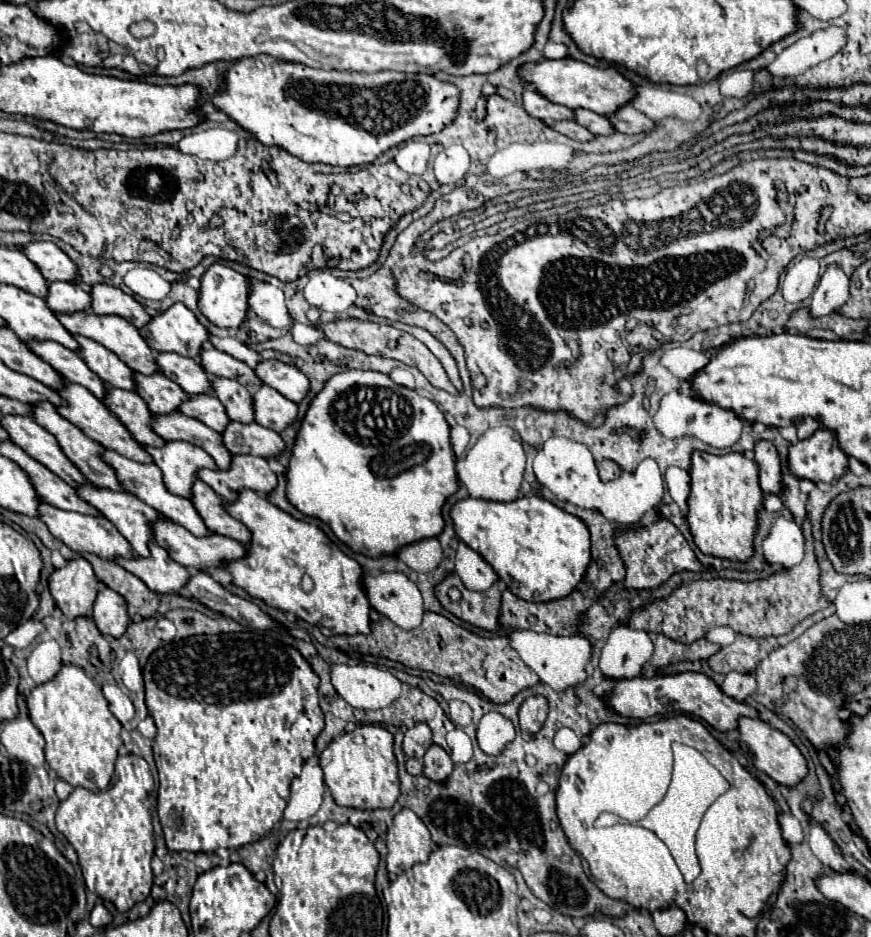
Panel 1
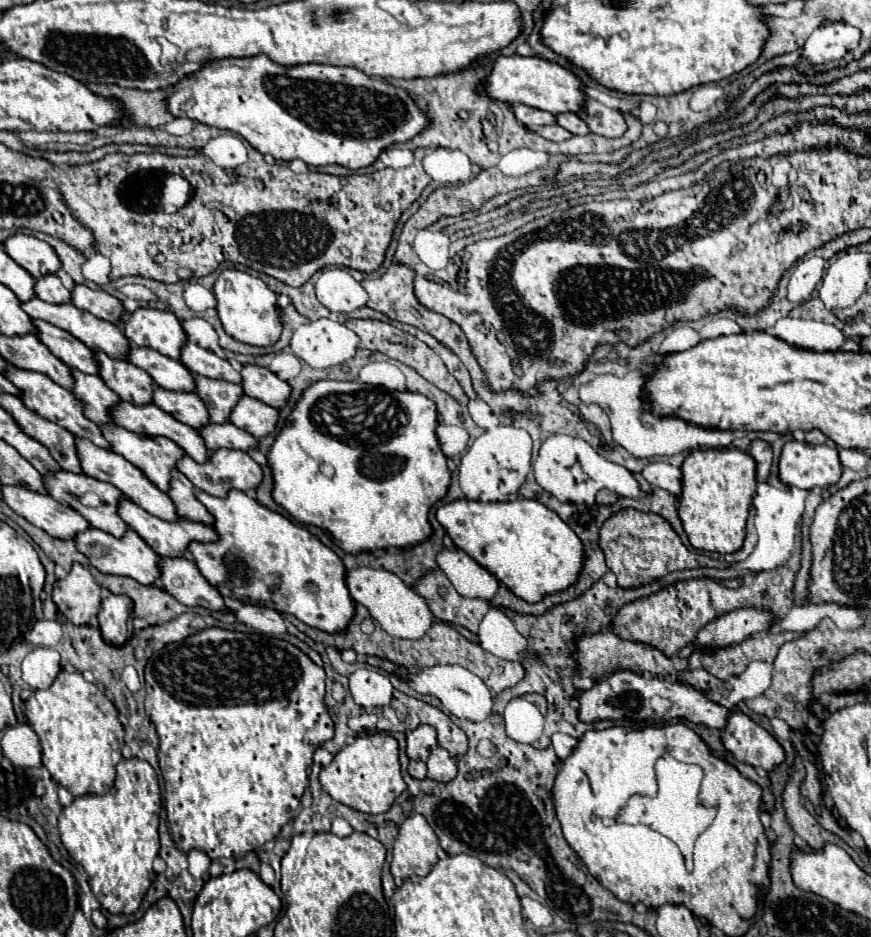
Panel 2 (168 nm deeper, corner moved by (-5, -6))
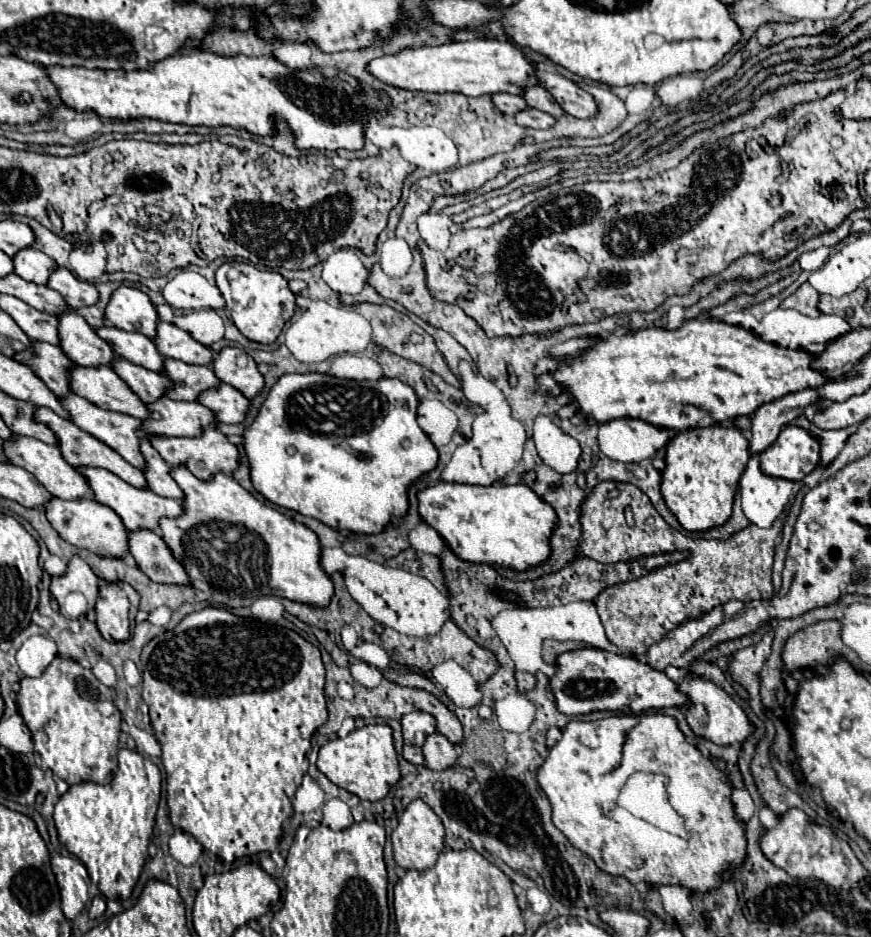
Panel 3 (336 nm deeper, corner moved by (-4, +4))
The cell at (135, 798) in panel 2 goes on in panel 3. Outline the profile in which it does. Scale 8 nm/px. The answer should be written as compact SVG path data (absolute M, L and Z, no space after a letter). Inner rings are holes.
M119 749L119 771L115 783L79 783L71 785L55 805L55 827L59 841L85 865L89 877L103 897L127 901L139 881L149 857L155 813L161 793L161 773L147 757L131 749Z

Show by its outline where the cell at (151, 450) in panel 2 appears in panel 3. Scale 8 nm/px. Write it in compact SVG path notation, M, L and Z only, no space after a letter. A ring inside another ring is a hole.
M71 393L69 397L65 397L65 399L61 399L61 403L63 403L63 407L71 413L71 421L79 427L79 429L83 429L83 431L87 431L87 433L91 433L93 437L97 437L99 441L103 441L105 445L109 445L113 451L117 451L125 461L129 461L133 467L137 467L137 469L145 469L145 461L143 461L143 455L139 453L139 441L143 439L143 437L147 437L147 441L151 441L151 437L159 437L157 433L147 433L145 429L143 429L143 419L137 419L137 417L131 417L131 415L123 415L123 413L115 413L115 411L107 411L107 409L99 409L97 405L91 405L87 399L83 399L83 397L79 397L79 395L75 395L75 393Z

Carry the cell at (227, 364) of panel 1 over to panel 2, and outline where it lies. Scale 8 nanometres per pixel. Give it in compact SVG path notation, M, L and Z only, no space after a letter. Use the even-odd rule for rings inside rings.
M184 343L182 345L180 363L190 373L210 377L210 379L224 379L230 383L240 383L240 373L226 359L216 357L212 351L206 351L196 343Z

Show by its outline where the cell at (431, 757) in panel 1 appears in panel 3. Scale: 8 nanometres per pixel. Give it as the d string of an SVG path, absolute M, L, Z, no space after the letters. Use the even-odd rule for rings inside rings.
M433 733L427 737L423 745L423 755L425 755L425 765L433 771L449 769L457 759L455 745L441 733Z

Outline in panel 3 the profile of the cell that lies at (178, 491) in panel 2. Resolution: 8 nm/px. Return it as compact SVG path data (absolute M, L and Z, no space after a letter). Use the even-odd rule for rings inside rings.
M141 441L141 453L147 461L147 471L145 479L149 483L149 489L161 497L173 497L183 501L183 491L179 485L175 485L175 479L171 477L171 467L155 453L155 447L149 441Z

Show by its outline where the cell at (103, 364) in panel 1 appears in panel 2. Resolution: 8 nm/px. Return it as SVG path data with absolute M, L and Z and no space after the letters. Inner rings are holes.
M32 319L32 325L38 331L38 339L50 349L50 353L54 357L64 361L68 367L98 375L96 359L92 359L92 351L84 343L80 343L68 331L56 327L52 323L46 323L42 319Z

